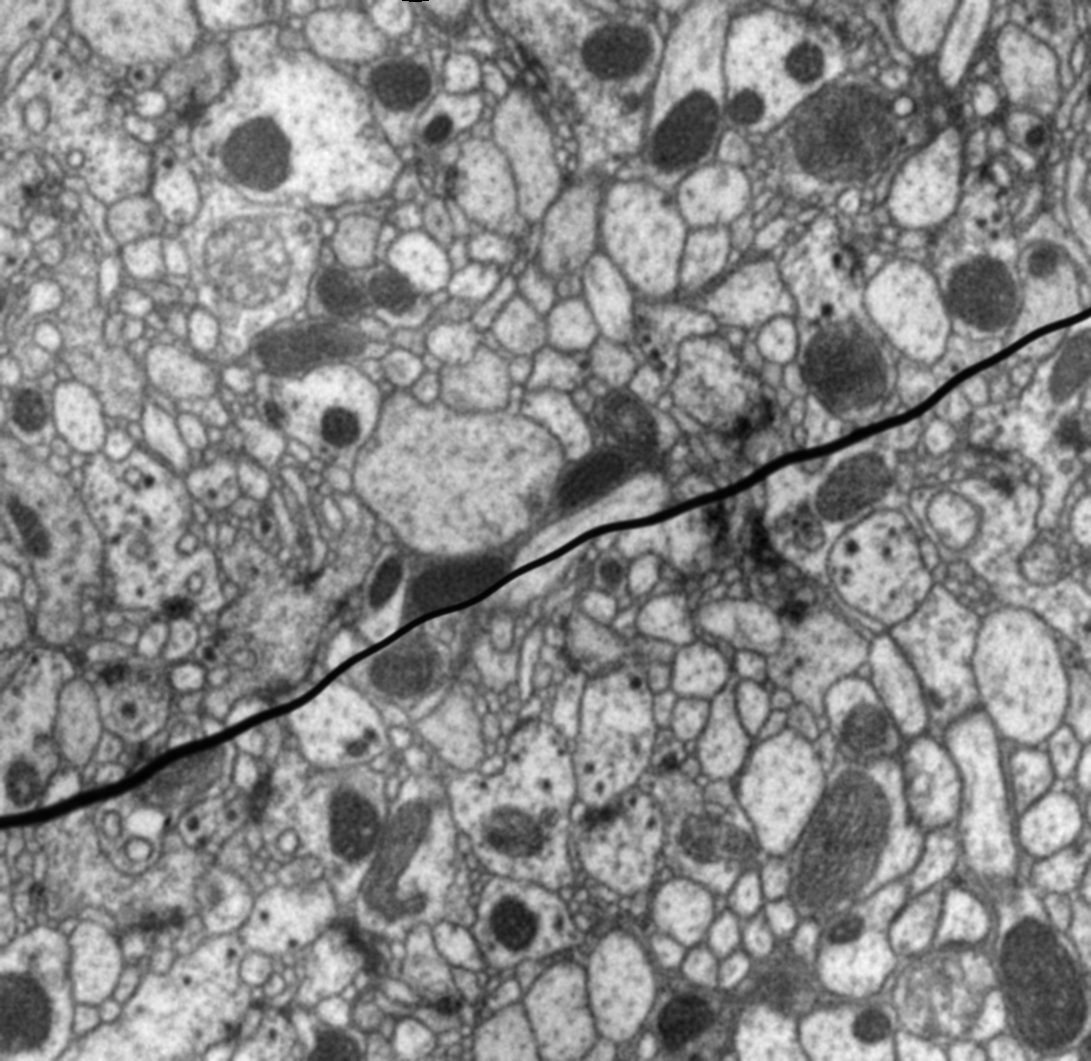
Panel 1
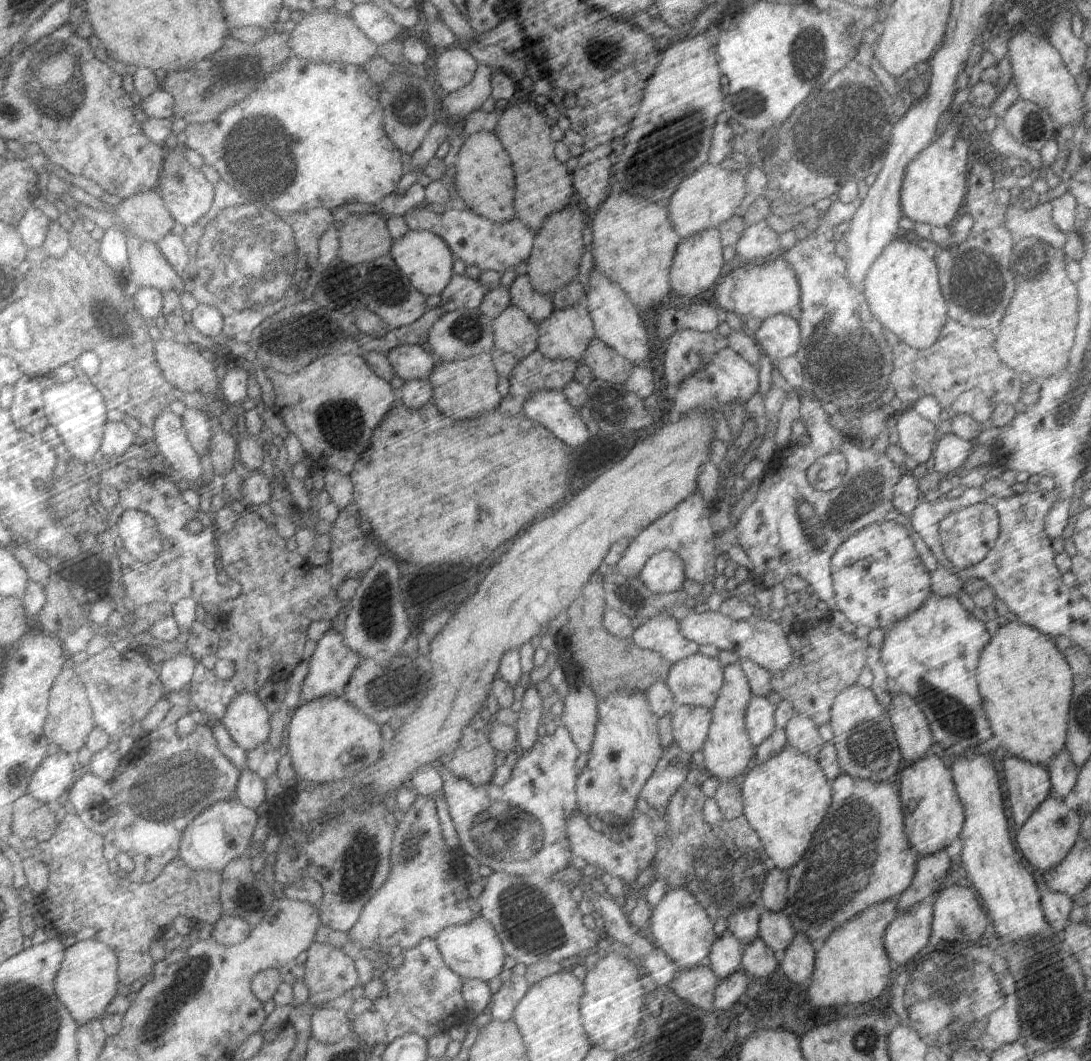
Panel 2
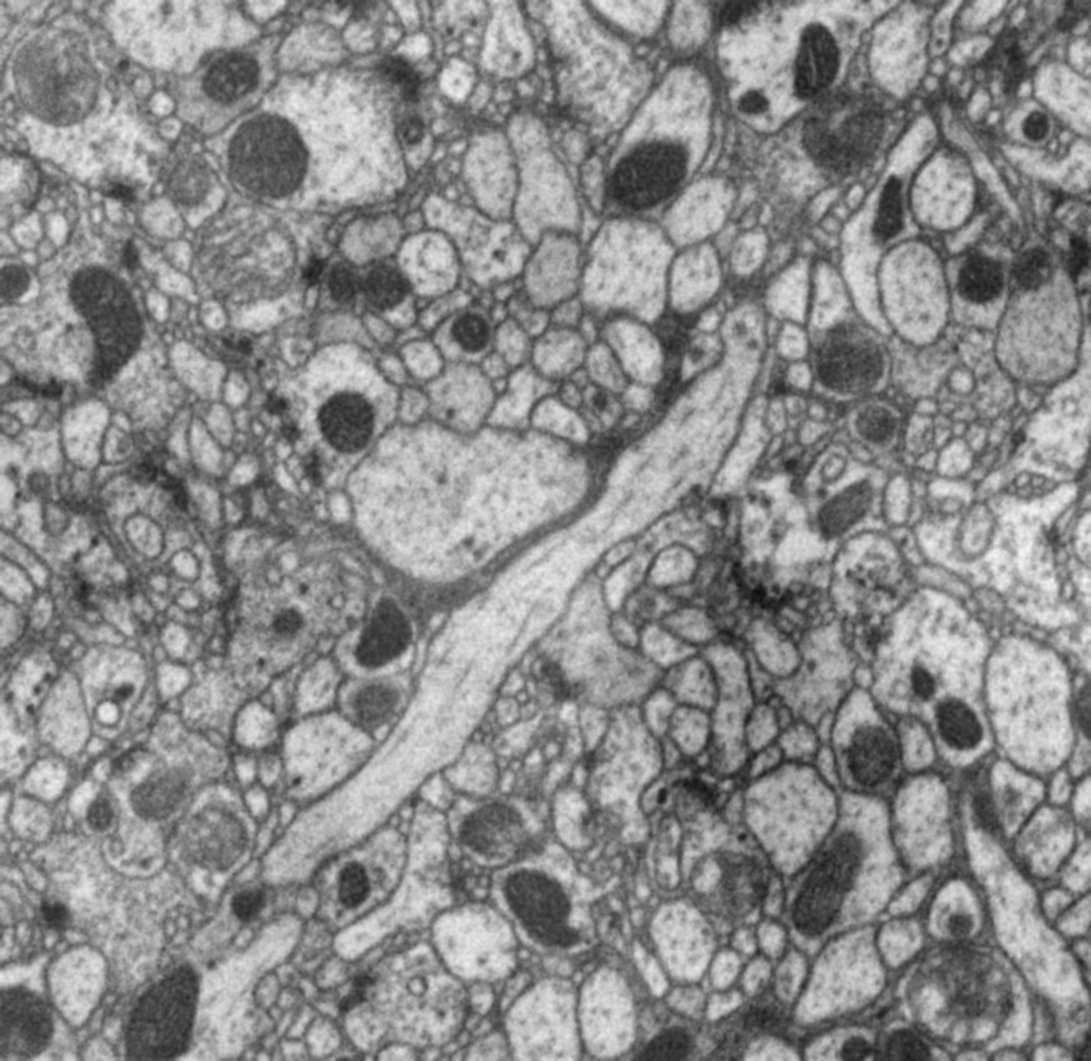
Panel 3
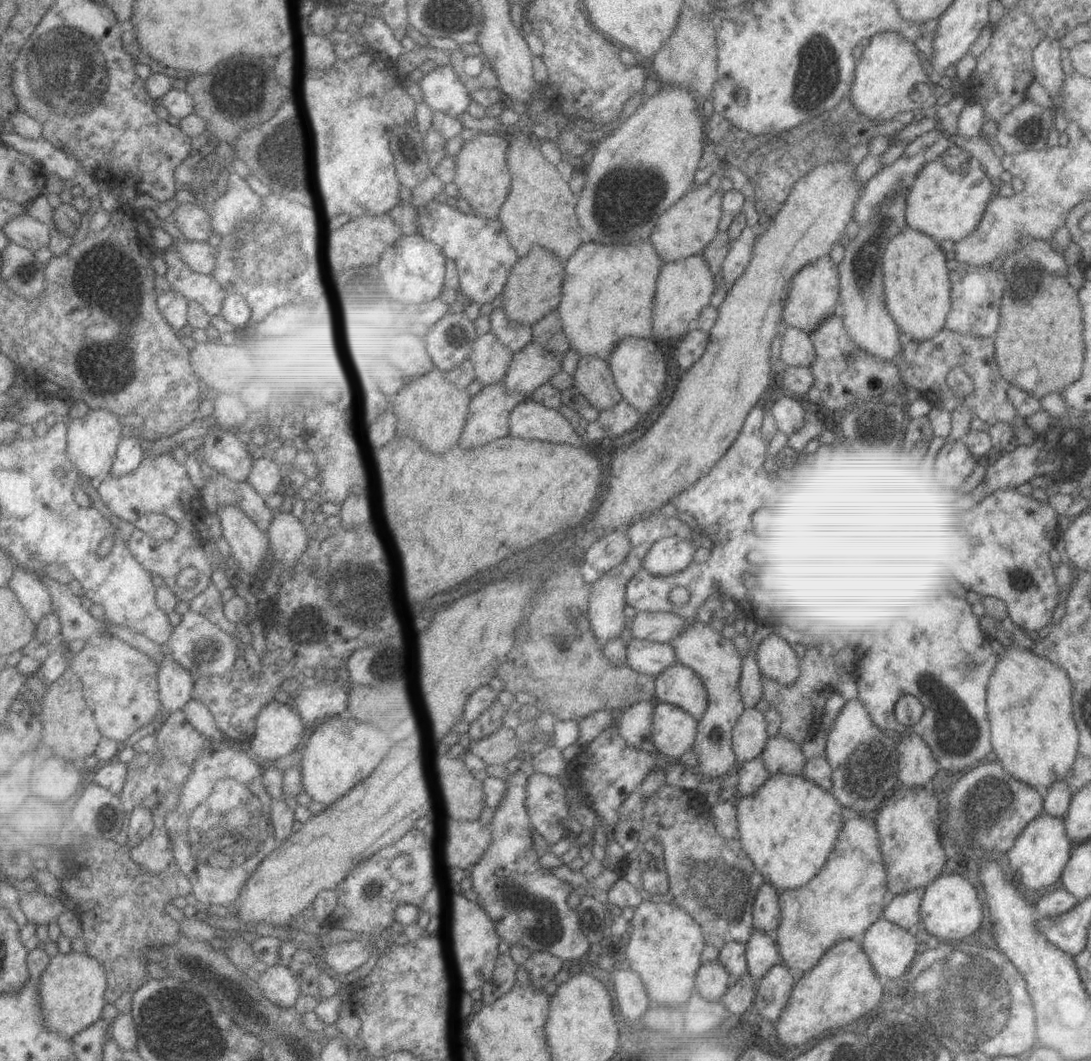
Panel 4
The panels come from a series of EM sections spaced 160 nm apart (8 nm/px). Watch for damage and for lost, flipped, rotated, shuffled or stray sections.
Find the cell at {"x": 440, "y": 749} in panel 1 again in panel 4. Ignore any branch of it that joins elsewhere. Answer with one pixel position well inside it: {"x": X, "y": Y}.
{"x": 450, "y": 788}

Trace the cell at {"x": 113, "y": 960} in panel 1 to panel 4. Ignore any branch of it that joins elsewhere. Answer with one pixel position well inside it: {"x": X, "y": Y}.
{"x": 75, "y": 987}

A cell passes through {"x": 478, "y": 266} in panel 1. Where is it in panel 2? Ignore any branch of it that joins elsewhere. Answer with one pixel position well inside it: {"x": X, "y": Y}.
{"x": 461, "y": 292}

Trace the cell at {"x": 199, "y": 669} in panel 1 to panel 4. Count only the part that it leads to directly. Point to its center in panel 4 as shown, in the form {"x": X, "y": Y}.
{"x": 177, "y": 684}

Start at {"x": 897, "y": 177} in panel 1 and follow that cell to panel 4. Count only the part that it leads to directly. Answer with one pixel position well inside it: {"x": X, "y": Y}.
{"x": 946, "y": 199}

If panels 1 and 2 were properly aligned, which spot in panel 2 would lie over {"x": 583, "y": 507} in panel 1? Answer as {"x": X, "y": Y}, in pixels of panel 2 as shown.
{"x": 578, "y": 497}

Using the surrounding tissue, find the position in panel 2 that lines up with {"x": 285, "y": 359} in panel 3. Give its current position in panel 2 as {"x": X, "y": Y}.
{"x": 285, "y": 359}

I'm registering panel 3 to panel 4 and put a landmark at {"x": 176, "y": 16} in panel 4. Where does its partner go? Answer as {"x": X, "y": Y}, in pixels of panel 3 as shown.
{"x": 162, "y": 18}

